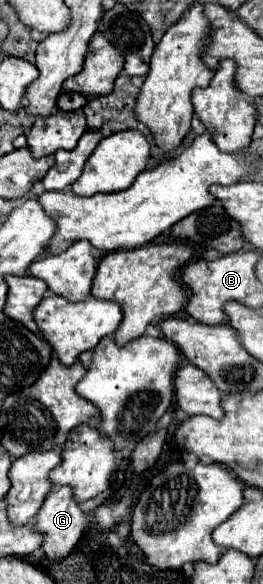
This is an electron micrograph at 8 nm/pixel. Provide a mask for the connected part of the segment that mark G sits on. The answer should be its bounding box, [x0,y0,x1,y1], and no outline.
[35,487,89,559]

